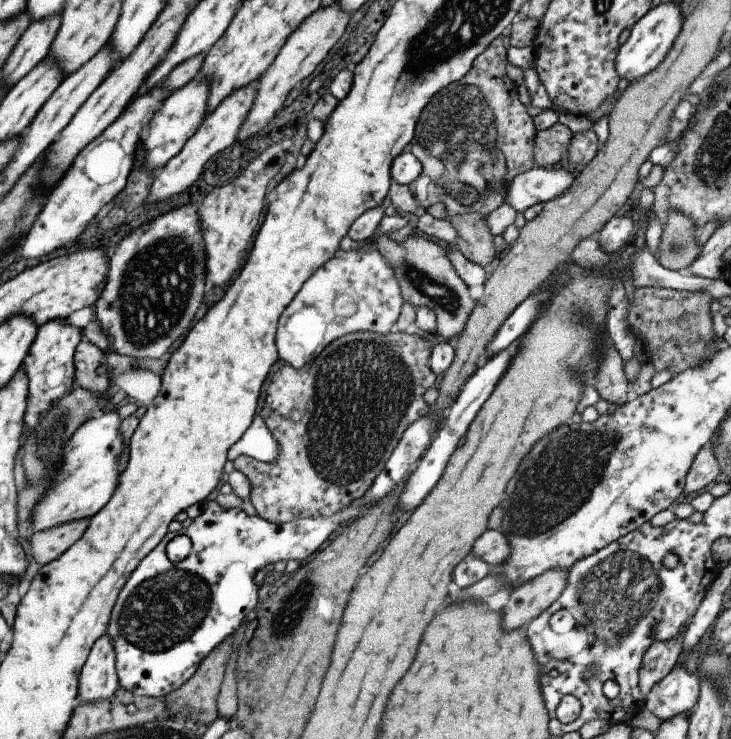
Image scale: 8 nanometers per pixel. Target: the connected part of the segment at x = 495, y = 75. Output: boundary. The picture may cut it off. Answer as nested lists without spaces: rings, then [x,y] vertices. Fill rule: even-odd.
[[[497,37],[475,57],[465,76],[433,94],[419,114],[406,150],[422,164],[421,178],[431,180],[427,184],[427,198],[421,202],[421,206],[426,207],[427,213],[433,218],[446,219],[467,211],[477,211],[487,216],[504,203],[505,191],[512,178],[534,166],[532,150],[537,131],[525,105],[517,99],[517,86],[505,75],[506,62],[503,38]]]

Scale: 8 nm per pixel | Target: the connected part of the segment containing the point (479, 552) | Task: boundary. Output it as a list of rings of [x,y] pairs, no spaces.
[[[485,530],[480,534],[481,538],[473,542],[471,554],[477,556],[491,568],[500,566],[510,553],[507,541],[504,540],[499,530]]]

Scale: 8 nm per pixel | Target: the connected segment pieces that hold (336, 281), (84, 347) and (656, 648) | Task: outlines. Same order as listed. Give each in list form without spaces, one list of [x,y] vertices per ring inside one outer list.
[[[376,242],[358,252],[337,249],[302,285],[283,310],[277,326],[277,356],[285,365],[301,368],[313,362],[326,344],[357,331],[384,335],[399,316],[404,300],[391,267],[378,253]]]
[[[80,340],[72,356],[74,386],[80,386],[102,398],[102,393],[111,385],[106,374],[104,352],[87,340]]]
[[[683,625],[680,633],[672,639],[657,641],[647,647],[638,672],[638,687],[643,697],[653,684],[659,682],[673,668],[681,652],[681,641],[686,627]]]

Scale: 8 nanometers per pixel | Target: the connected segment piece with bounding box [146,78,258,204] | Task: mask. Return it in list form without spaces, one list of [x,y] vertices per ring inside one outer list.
[[[258,78],[248,82],[245,86],[240,86],[237,90],[230,92],[210,113],[206,114],[199,128],[185,141],[181,150],[156,172],[146,202],[153,204],[159,200],[167,200],[169,196],[185,190],[187,186],[191,186],[195,180],[201,178],[203,166],[206,166],[205,162],[236,141],[242,122],[251,110],[257,85]]]

